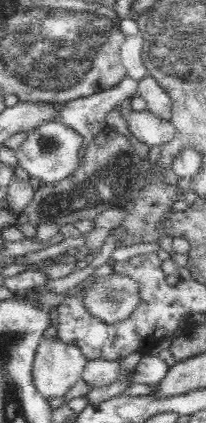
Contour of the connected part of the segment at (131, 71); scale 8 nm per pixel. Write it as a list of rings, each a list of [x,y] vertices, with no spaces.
[[[135,18],[121,20],[119,28],[125,35],[120,51],[122,63],[125,65],[126,76],[139,83],[148,75],[148,70],[142,59],[143,35],[138,29],[138,22]]]

